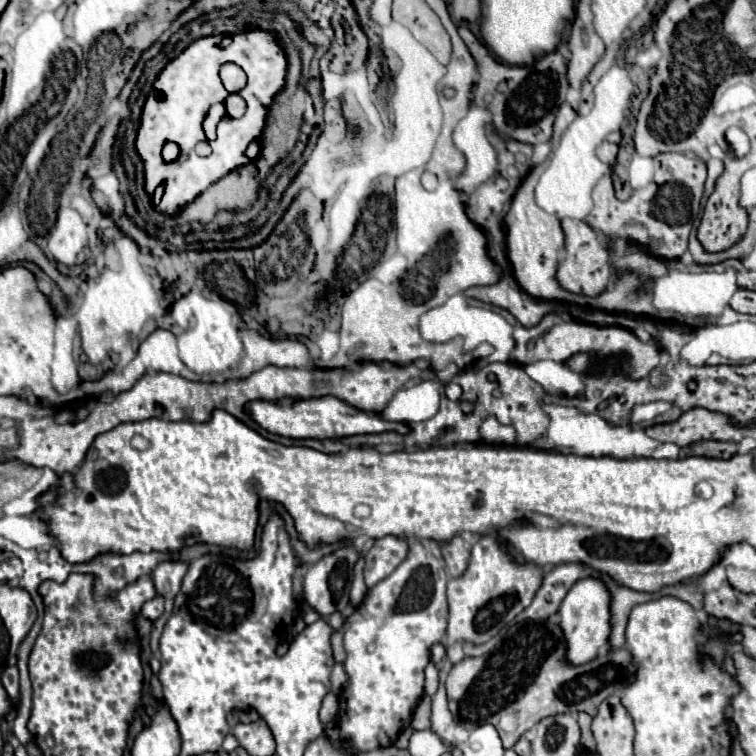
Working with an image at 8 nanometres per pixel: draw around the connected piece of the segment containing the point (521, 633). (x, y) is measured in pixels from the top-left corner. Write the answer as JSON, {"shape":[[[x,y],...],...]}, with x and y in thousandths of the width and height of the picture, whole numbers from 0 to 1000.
{"shape":[[[738,812],[714,823],[690,823],[677,844],[667,844],[664,857],[640,870],[616,870],[598,881],[590,897],[593,937],[603,955],[651,958],[667,989],[677,989],[685,976],[704,966],[717,950],[733,944],[775,942],[788,944],[791,931],[839,897],[839,881],[831,860],[812,860],[772,881],[757,881],[746,873],[746,841],[738,828]]]}

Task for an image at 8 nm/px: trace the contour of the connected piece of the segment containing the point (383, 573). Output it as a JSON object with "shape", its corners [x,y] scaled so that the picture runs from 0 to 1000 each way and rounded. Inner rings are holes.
{"shape":[[[511,709],[495,717],[495,722],[481,733],[481,770],[484,778],[492,778],[497,770],[511,765],[524,746],[534,743],[540,733],[540,717],[532,712]]]}

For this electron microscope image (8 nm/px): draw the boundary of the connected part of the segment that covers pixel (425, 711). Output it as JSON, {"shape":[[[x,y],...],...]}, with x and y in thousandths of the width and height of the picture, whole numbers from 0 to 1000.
{"shape":[[[561,921],[550,939],[548,939],[548,950],[545,950],[545,963],[569,963],[569,923]]]}

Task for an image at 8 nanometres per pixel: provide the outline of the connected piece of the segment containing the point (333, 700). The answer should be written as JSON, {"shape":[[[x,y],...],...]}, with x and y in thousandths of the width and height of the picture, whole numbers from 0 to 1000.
{"shape":[[[437,915],[431,919],[431,923],[429,923],[426,929],[426,934],[422,942],[423,955],[426,955],[426,958],[434,958],[434,955],[439,955],[439,952],[444,950],[447,940],[447,921]]]}

